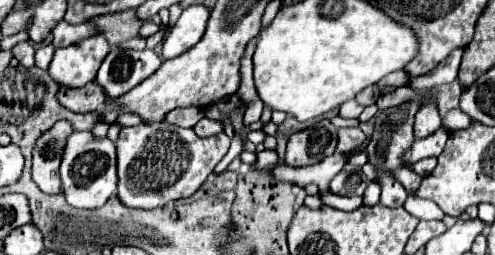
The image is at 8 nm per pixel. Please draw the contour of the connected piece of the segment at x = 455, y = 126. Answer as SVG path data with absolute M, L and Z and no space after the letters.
M452 110L452 112L448 112L448 116L444 120L444 126L450 128L450 130L462 130L464 126L470 126L470 122L472 120L462 110Z

